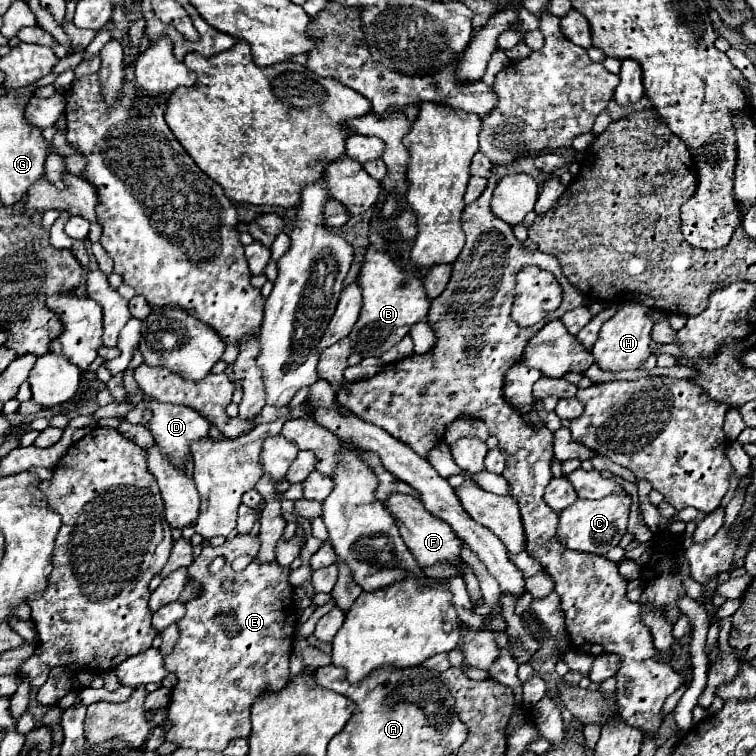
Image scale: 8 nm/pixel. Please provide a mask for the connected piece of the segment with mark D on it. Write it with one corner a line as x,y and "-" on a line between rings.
152,401
148,409
154,415
148,429
154,435
156,445
176,469
184,471
186,459
190,457
190,445
208,437
210,423
190,407

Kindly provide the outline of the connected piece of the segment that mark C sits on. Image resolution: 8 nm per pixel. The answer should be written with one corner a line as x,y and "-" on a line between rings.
616,491
616,493
610,493
610,495
596,499
596,501
576,499
570,507
566,507
560,513
558,541
574,551
606,555
612,547
616,547
620,543
620,539
626,533
630,503
632,503
632,497
626,491

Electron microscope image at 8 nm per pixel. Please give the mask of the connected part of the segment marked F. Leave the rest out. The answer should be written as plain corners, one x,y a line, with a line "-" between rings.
394,493
386,499
386,509
390,511
390,515
394,517
398,529
400,529
400,535
406,543
406,547
412,551
414,559
420,563
422,569
426,567
434,567
436,563
446,563
454,569
458,569
460,573
466,573
468,565
462,561
460,553
462,553
462,541
456,537
456,533
452,531
452,527
448,527
448,523
436,519
434,515
430,515
424,505
416,499
412,499
410,495
400,495
400,493

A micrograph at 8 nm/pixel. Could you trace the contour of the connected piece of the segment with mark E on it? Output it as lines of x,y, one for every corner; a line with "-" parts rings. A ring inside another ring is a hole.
236,535
234,539
222,543
220,547
206,545
200,557
188,567
190,579
202,585
202,593
186,603
186,615
178,621
180,639
174,651
164,659
164,667
170,673
178,675
178,683
172,689
170,705
168,705
168,721
170,729
166,731
166,741
176,743
178,747
194,747
198,751
214,751
222,753
228,743
236,737
250,737
250,709
256,697
264,693
276,693
288,683
288,659
292,649
292,639
296,631
298,609
294,607
294,593
288,583
288,567
280,567
278,563
258,563
252,561
244,571
236,573
232,569
232,559
240,555
256,557
258,553
258,537
-
222,555
226,559
222,571
216,575
208,573
208,565
214,557
-
222,579
232,579
234,587
230,591
222,591

